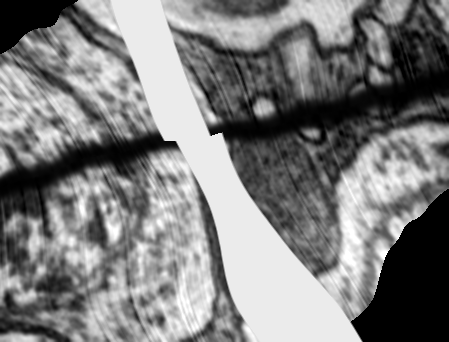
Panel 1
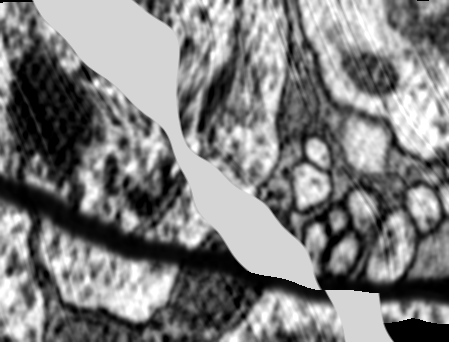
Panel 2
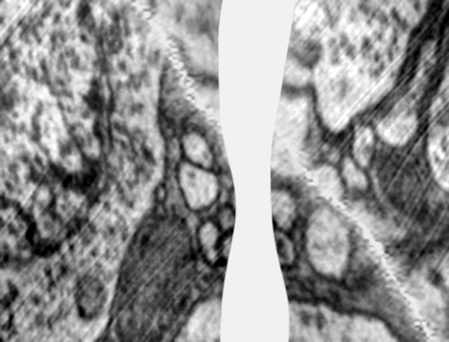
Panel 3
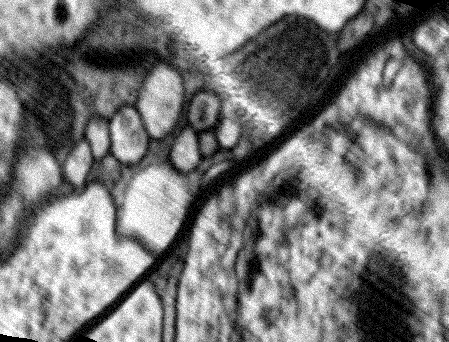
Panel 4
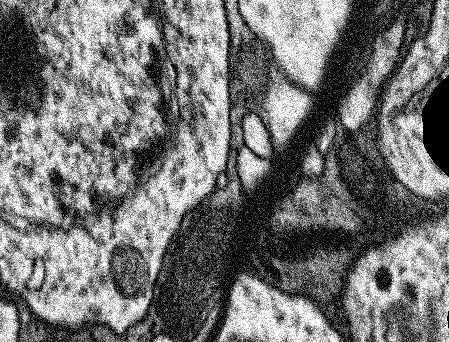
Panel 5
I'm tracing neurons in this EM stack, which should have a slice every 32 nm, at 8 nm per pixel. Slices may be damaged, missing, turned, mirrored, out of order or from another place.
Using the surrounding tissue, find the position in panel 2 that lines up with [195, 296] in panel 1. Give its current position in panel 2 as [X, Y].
[147, 283]

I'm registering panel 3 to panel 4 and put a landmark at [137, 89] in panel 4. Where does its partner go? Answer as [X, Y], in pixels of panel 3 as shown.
[353, 247]

